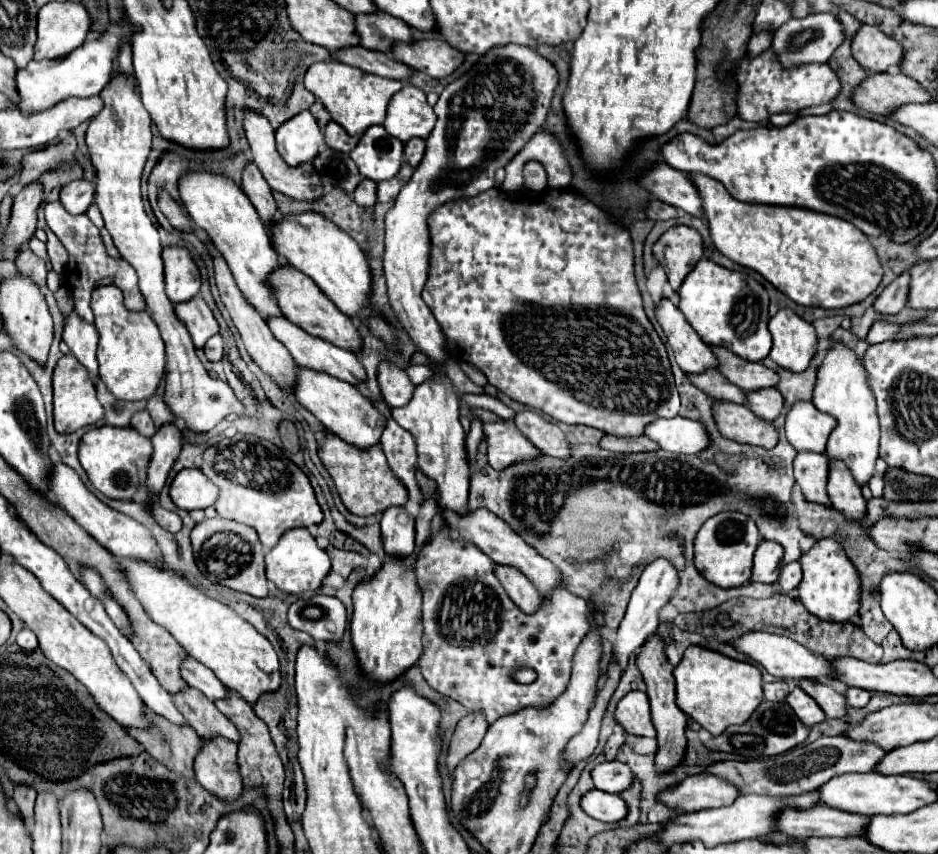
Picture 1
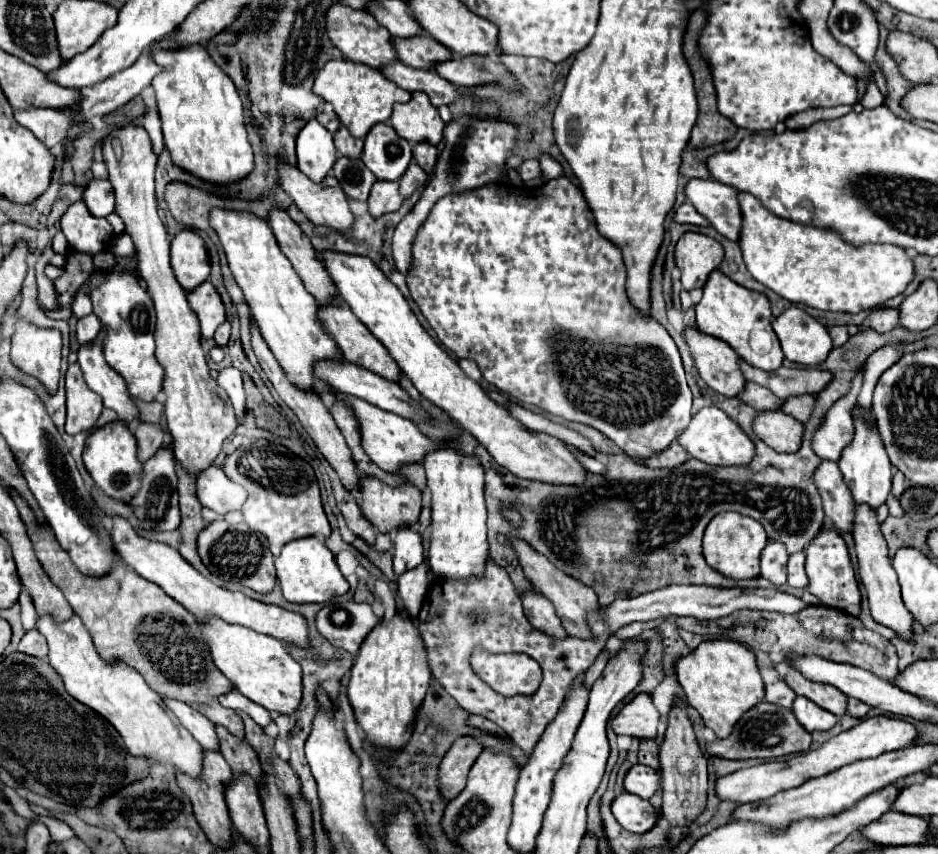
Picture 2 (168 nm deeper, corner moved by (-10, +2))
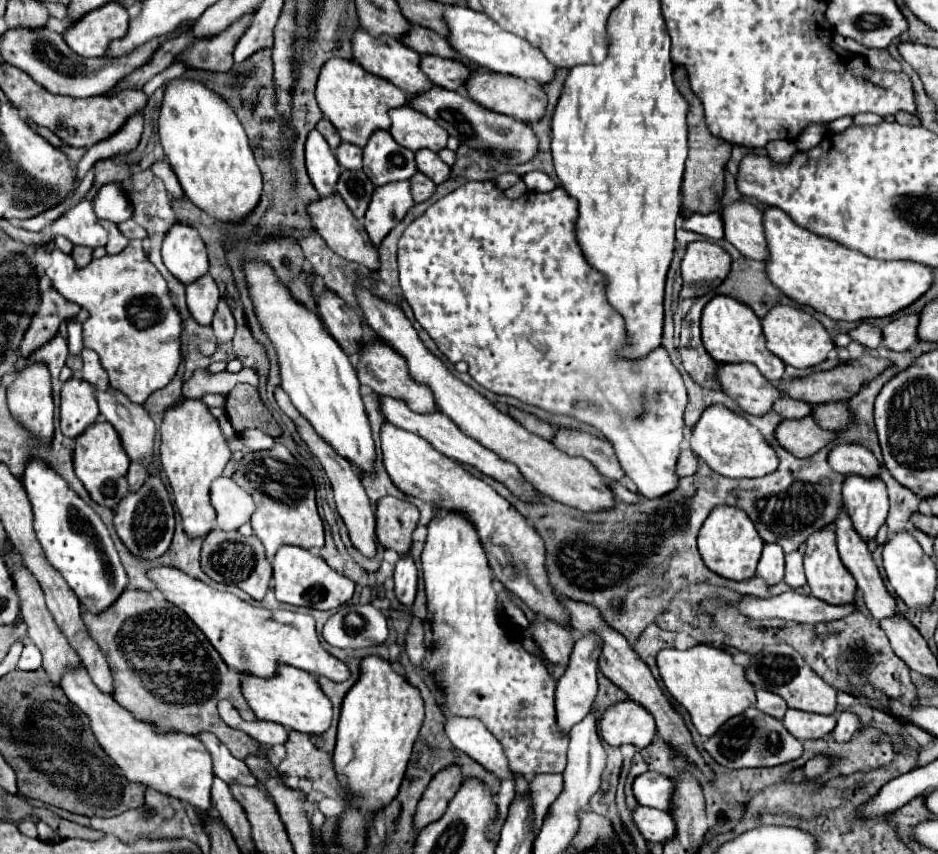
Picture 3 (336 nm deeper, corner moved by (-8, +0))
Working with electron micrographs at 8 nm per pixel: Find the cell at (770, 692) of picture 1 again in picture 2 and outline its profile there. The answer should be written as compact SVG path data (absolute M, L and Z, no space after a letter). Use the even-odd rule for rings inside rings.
M777 682L777 684L765 686L765 700L773 702L773 704L779 704L783 708L791 708L795 696L797 694L785 682Z

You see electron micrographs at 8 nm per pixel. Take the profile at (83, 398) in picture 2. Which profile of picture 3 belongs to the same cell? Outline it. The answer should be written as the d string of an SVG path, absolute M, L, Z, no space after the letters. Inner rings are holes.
M79 378L67 380L61 390L61 432L69 438L77 438L97 416L99 408L93 386Z

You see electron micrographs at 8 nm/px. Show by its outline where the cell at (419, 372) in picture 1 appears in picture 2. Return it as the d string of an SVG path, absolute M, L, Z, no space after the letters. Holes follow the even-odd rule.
M325 250L321 252L321 258L337 286L339 298L349 304L353 314L371 330L371 334L375 334L375 338L381 340L381 344L385 344L403 374L411 378L415 388L427 400L445 410L457 424L461 424L461 428L469 430L489 450L499 466L527 480L543 480L551 484L583 482L585 468L575 460L565 444L549 434L533 432L519 424L503 406L495 404L477 382L465 376L459 364L423 330L397 286L367 256Z

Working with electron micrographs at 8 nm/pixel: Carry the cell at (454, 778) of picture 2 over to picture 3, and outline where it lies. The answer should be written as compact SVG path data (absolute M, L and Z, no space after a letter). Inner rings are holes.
M449 766L441 770L441 774L437 774L431 780L423 798L417 804L417 810L413 816L413 828L423 830L431 822L439 820L445 814L447 804L451 802L459 786L461 786L461 770L457 766Z

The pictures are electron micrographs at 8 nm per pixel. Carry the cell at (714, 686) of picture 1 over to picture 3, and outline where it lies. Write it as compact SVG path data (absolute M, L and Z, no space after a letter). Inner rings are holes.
M697 644L689 650L667 648L657 654L657 668L669 694L685 706L693 726L703 738L709 738L719 726L755 704L755 688L745 682L743 668L737 666L729 652L707 644Z

